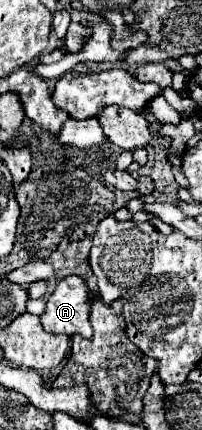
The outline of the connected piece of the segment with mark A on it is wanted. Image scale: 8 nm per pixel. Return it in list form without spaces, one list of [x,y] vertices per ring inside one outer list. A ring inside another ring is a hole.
[[[77,275],[61,279],[53,293],[45,301],[45,313],[39,317],[41,325],[49,333],[79,333],[91,337],[93,329],[89,323],[89,287]]]

